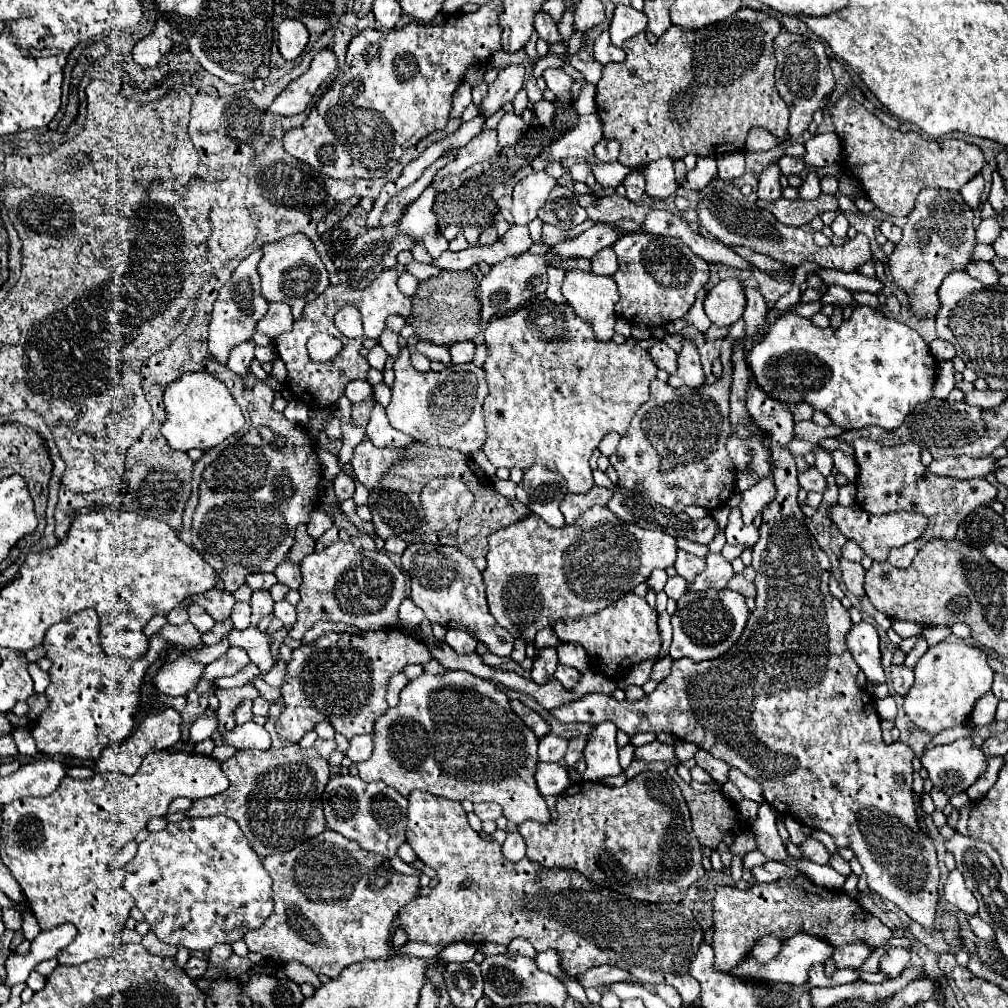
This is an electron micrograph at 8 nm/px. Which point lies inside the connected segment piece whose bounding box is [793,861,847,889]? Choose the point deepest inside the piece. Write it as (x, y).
(823, 875)

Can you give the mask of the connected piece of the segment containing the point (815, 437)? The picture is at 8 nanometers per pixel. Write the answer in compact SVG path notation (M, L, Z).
M801 421L801 423L795 425L795 437L803 439L803 441L813 441L813 443L819 443L821 439L835 437L839 433L843 433L843 431L839 427L835 427L835 425L831 425L831 427L819 427L813 421Z

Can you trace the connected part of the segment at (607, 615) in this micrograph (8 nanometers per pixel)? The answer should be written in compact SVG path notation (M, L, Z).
M627 593L613 607L607 607L601 613L593 613L579 621L557 621L553 625L553 631L561 641L579 643L587 651L589 659L597 663L596 668L609 677L617 676L620 671L631 669L641 661L657 657L661 649L657 611L651 609L647 601L643 597L637 597L635 593Z

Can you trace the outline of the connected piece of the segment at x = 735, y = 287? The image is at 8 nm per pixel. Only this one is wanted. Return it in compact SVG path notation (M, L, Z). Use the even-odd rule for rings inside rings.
M739 279L719 281L705 297L705 313L711 323L723 327L741 319L745 309L745 293Z

